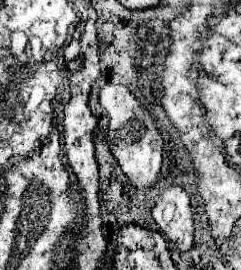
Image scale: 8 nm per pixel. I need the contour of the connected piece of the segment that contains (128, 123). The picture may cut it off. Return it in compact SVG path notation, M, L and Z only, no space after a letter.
M105 85L99 91L99 105L105 109L109 117L109 131L107 131L107 143L111 149L111 155L119 163L121 171L129 179L129 183L137 189L151 189L157 185L161 175L161 151L163 151L163 137L157 131L151 113L141 107L141 103L133 97L133 93L123 85Z

